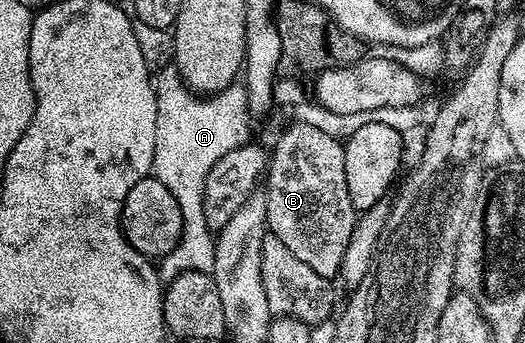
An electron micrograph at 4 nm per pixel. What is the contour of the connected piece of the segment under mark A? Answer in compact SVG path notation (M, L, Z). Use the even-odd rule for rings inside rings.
M169 67L161 74L156 74L155 88L157 91L157 118L155 119L155 159L153 160L152 176L159 179L159 183L163 183L163 187L167 187L167 191L171 191L171 195L175 195L175 203L179 203L179 211L183 211L183 235L179 239L179 243L175 247L175 251L171 251L166 257L160 258L159 261L159 276L162 282L168 283L176 279L183 271L201 271L209 273L215 263L215 240L214 230L207 227L207 219L205 218L205 208L203 207L203 195L205 194L205 184L207 183L207 175L211 171L211 167L215 167L215 163L219 163L219 159L223 159L223 155L227 155L227 151L235 151L235 147L246 144L250 140L249 137L249 120L251 114L249 112L249 100L245 94L244 84L234 83L226 87L221 93L212 95L198 95L181 80L180 73L176 68Z

